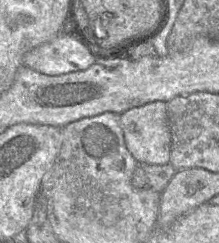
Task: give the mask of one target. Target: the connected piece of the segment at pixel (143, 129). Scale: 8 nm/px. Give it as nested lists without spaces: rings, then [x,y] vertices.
[[[154,101],[120,115],[127,149],[139,166],[164,165],[170,161],[171,134],[167,103]]]

